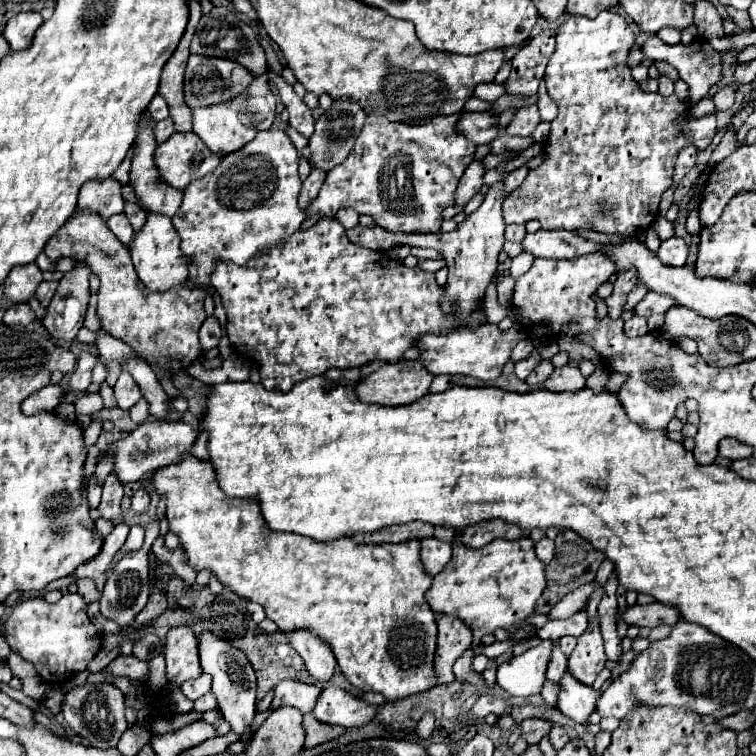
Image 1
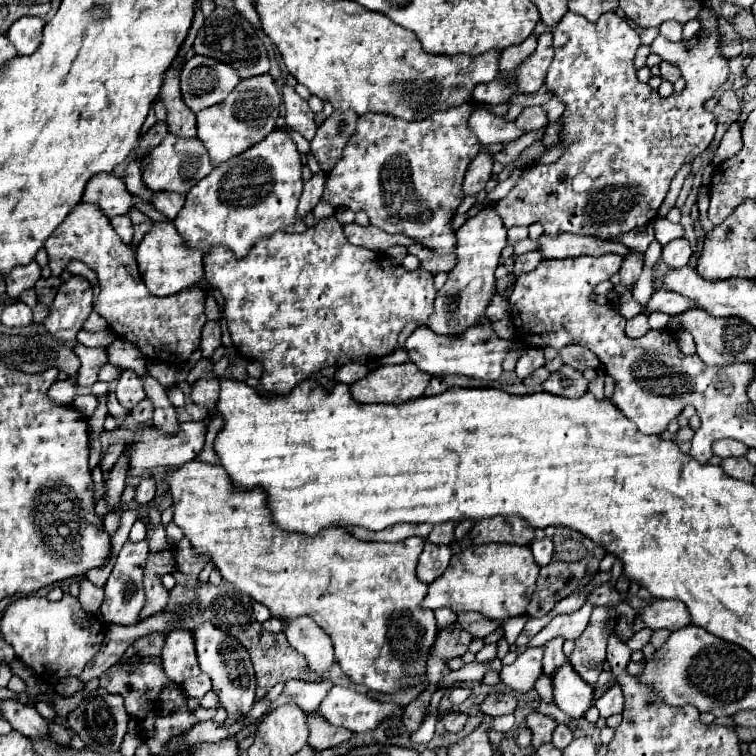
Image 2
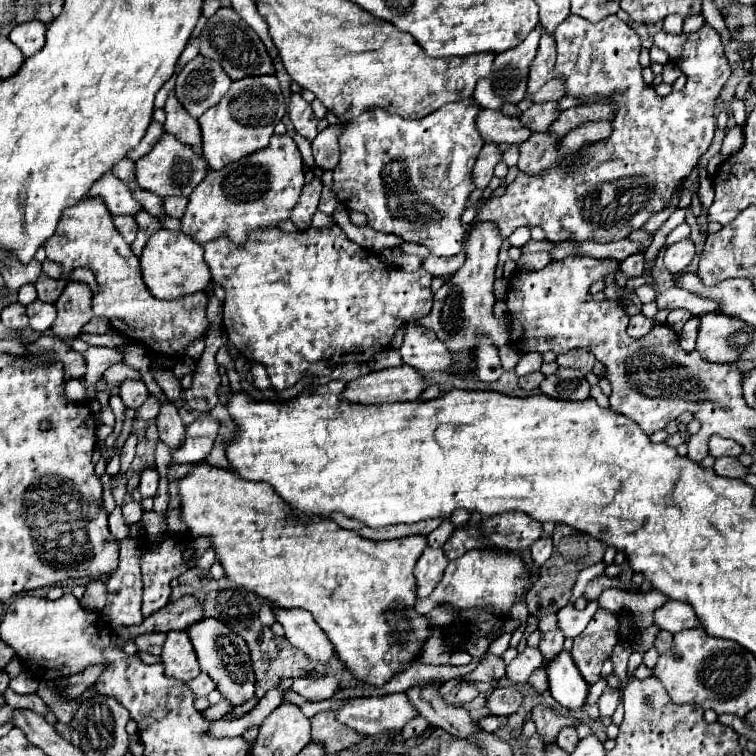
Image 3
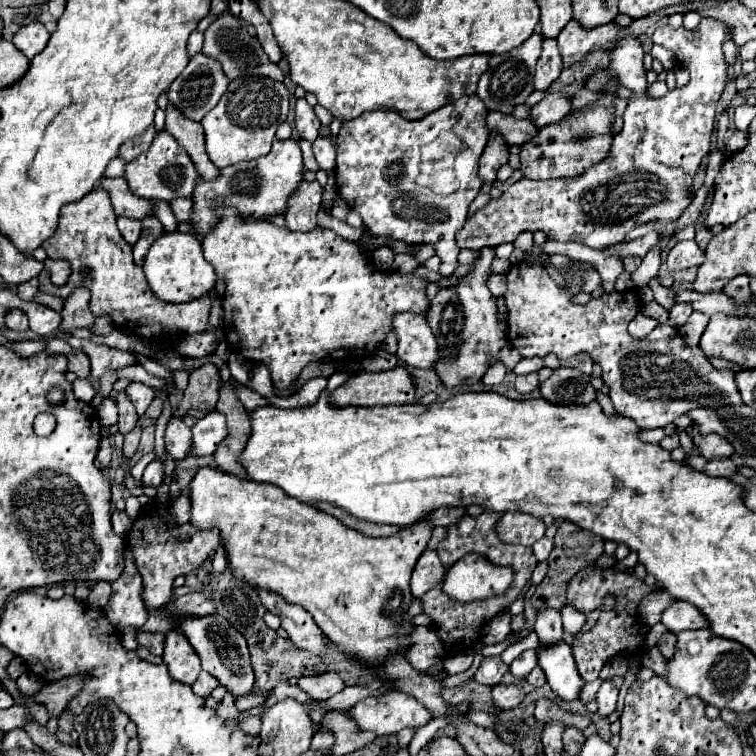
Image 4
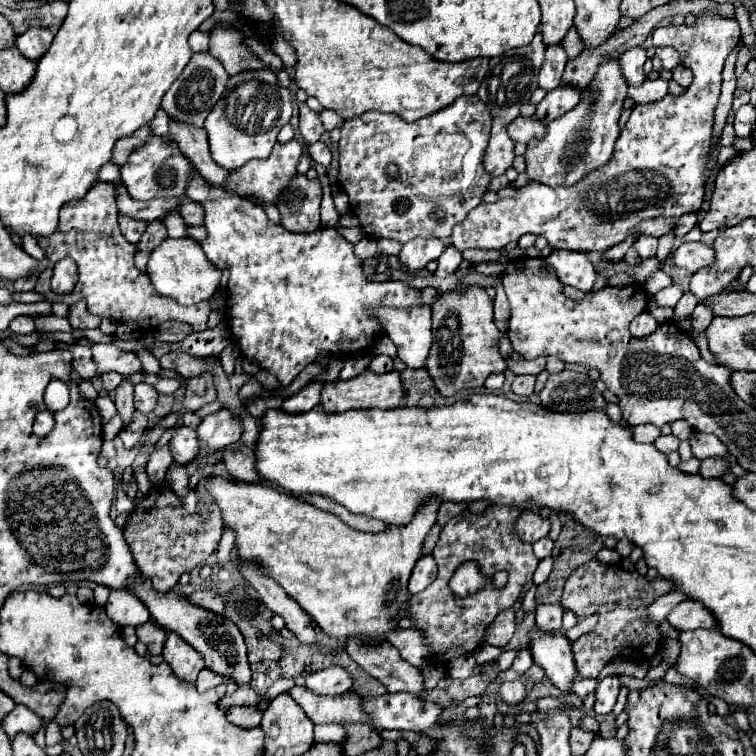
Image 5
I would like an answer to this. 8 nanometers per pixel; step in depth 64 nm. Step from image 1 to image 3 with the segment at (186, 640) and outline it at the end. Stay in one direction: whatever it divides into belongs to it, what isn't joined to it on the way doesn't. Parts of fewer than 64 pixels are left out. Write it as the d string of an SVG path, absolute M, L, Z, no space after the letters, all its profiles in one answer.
M186 630L168 632L166 644L162 648L162 664L166 668L166 676L188 682L200 674L200 666L196 660L196 652Z

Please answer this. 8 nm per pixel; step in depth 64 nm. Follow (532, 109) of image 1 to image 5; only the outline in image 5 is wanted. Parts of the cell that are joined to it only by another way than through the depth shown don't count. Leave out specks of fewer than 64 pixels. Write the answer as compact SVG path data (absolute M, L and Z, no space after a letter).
M560 86L546 94L546 98L536 106L534 118L542 120L544 124L560 118L568 110L572 110L580 102L580 90L574 86Z

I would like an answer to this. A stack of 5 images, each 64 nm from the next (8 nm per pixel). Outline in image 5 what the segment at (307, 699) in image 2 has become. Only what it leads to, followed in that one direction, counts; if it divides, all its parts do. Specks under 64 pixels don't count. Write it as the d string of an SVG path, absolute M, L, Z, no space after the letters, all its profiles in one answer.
M340 666L324 668L304 680L304 686L318 696L340 696L352 688L350 674Z

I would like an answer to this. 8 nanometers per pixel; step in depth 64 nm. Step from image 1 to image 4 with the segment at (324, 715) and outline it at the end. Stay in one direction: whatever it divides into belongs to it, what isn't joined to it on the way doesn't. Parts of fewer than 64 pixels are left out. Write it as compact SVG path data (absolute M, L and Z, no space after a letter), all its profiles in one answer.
M400 690L360 700L346 714L356 722L358 730L368 730L378 736L396 734L402 728L422 726L432 720L422 704Z

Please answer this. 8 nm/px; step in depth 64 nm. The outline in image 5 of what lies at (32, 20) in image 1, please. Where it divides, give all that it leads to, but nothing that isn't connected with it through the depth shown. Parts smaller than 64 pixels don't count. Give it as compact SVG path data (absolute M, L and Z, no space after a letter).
M30 28L24 34L16 36L16 48L30 60L40 58L54 40L54 34L46 28Z

